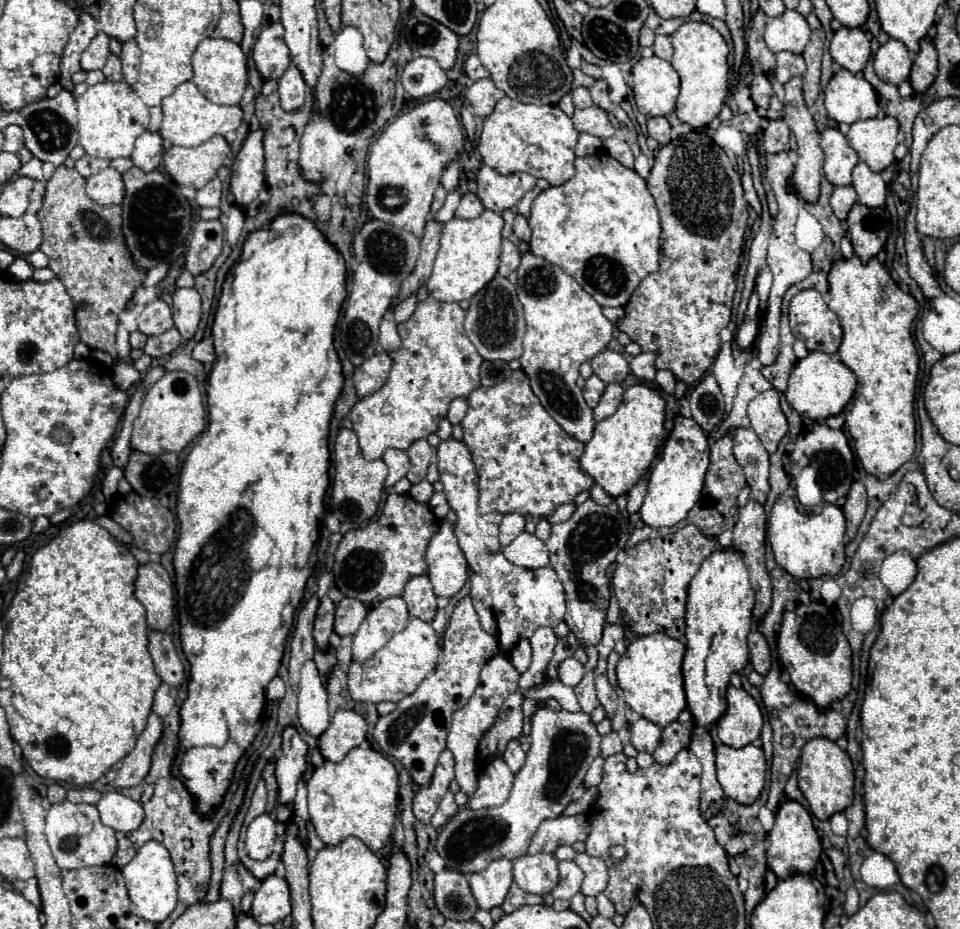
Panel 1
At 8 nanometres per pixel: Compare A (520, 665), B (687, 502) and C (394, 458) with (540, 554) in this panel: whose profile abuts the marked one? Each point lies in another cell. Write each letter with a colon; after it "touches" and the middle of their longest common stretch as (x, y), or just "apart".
A: apart
B: apart
C: apart

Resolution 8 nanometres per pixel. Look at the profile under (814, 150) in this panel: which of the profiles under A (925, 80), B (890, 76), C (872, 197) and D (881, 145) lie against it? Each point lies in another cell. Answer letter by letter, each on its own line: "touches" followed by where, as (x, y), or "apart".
A: apart
B: apart
C: apart
D: apart

